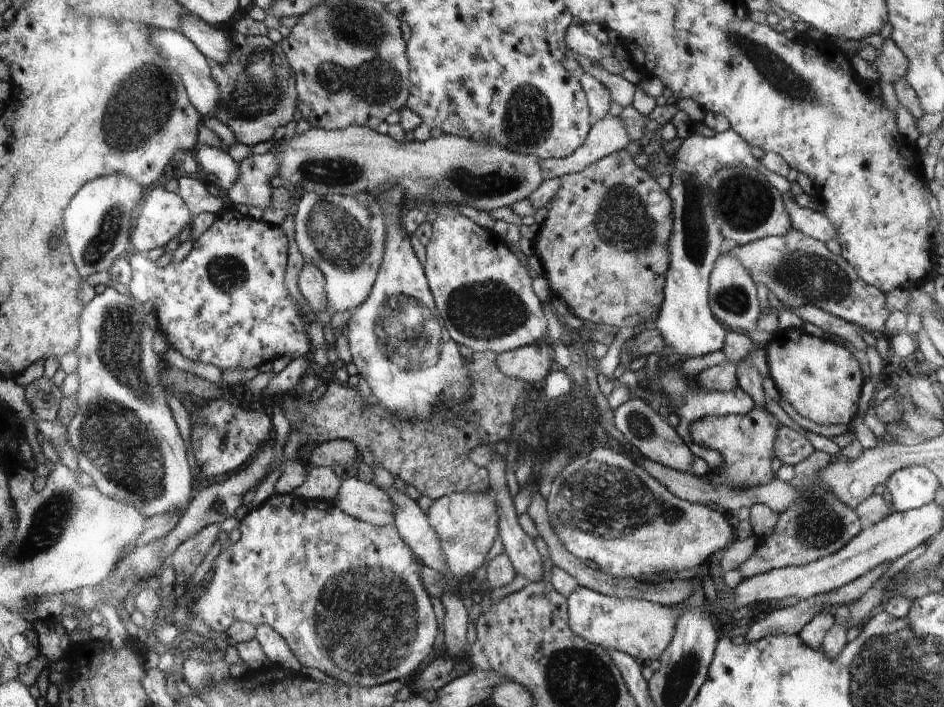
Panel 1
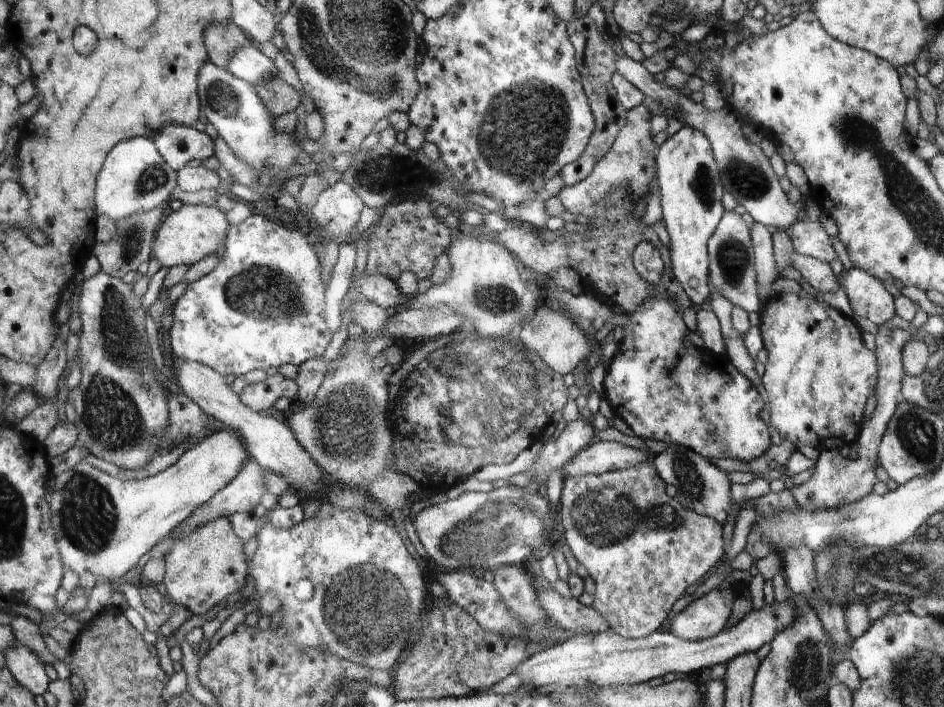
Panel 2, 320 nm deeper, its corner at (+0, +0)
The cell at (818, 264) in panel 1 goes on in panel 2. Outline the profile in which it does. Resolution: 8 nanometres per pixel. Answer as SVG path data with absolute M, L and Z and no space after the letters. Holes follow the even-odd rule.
M854 266L839 276L841 287L846 291L850 306L858 315L883 325L896 316L895 298L881 281L870 273Z

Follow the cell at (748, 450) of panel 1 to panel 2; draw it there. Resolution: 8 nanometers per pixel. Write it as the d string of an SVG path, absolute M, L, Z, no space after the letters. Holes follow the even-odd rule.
M804 289L797 293L775 293L767 298L759 312L763 347L768 351L765 372L760 376L770 398L767 420L778 442L790 440L796 448L810 445L822 451L853 445L865 422L865 406L875 394L877 358L862 341L862 330L846 315L840 314L820 297Z

